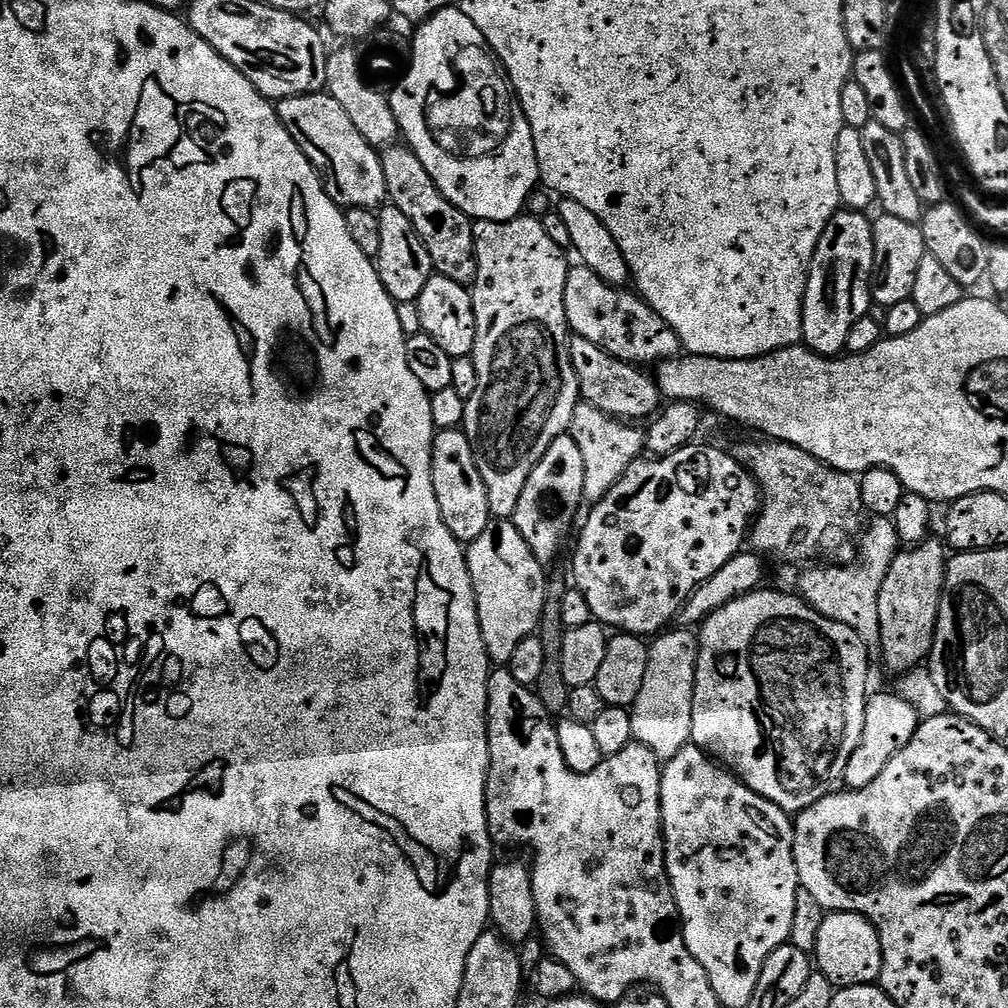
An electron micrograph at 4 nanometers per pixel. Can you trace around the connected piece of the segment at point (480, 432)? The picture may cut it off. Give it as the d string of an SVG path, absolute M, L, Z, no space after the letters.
M521 214L514 217L513 220L503 220L502 222L481 220L475 225L474 231L476 234L476 281L470 285L470 291L478 338L472 347L471 357L478 370L478 386L474 389L472 397L466 401L462 431L468 435L468 441L474 450L474 462L478 466L478 474L482 474L482 482L486 482L489 513L497 520L506 520L512 517L514 510L518 510L518 498L522 498L526 478L530 478L530 474L534 470L534 466L538 466L542 454L546 454L546 450L550 450L550 442L554 442L554 438L565 435L569 431L574 412L582 402L580 383L574 374L574 366L568 349L570 329L564 305L566 278L570 264L569 261L563 260L563 256L566 256L565 249L558 247L546 235L543 219L535 216Z

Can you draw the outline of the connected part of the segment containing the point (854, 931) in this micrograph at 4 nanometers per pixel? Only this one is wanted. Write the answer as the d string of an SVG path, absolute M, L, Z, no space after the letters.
M828 912L822 922L822 930L818 930L814 964L837 989L849 988L855 984L876 984L882 974L882 942L878 938L878 930L874 930L867 918L853 912Z

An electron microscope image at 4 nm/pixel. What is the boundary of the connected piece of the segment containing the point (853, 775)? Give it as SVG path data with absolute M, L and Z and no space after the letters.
M880 692L877 696L875 693L868 697L862 738L854 754L850 754L850 762L846 762L843 782L845 789L870 786L870 782L874 782L874 778L878 778L878 774L886 770L890 758L894 758L898 750L908 745L910 738L914 738L917 728L920 727L922 717L916 713L914 706L910 706L910 702L906 702L900 695L889 692Z

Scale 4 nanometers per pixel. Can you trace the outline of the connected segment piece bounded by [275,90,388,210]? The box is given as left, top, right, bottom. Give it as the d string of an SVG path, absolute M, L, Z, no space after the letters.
M327 91L310 92L307 96L288 96L275 105L282 126L306 154L306 158L323 177L328 197L341 209L379 209L388 200L386 174L382 174L381 153L371 148L350 122L346 110L334 102Z

